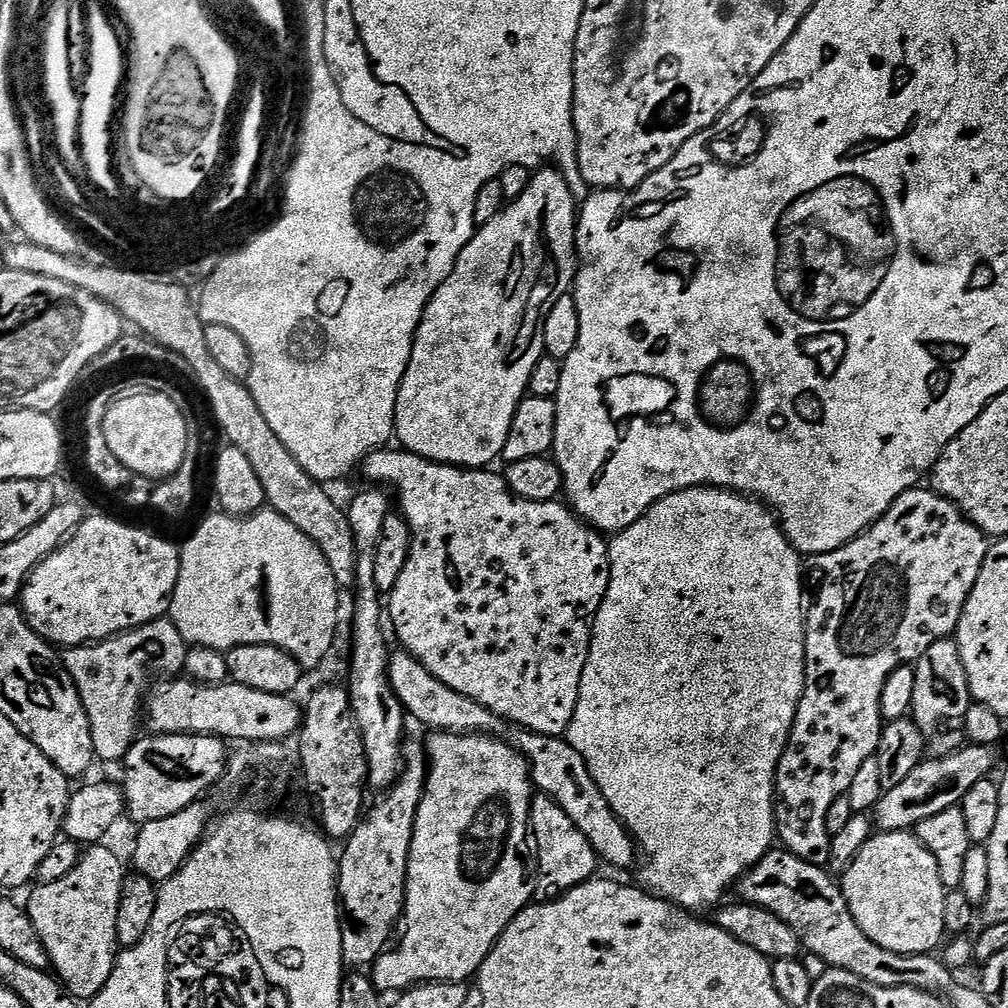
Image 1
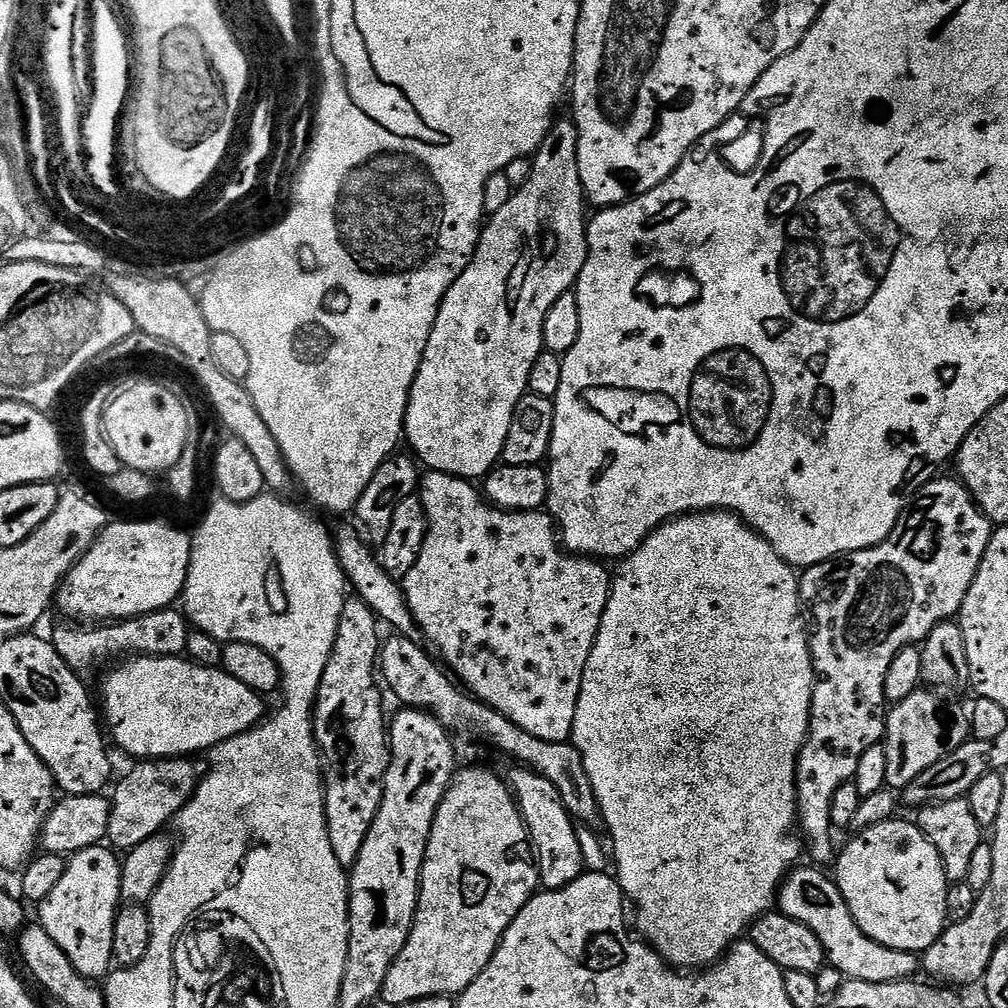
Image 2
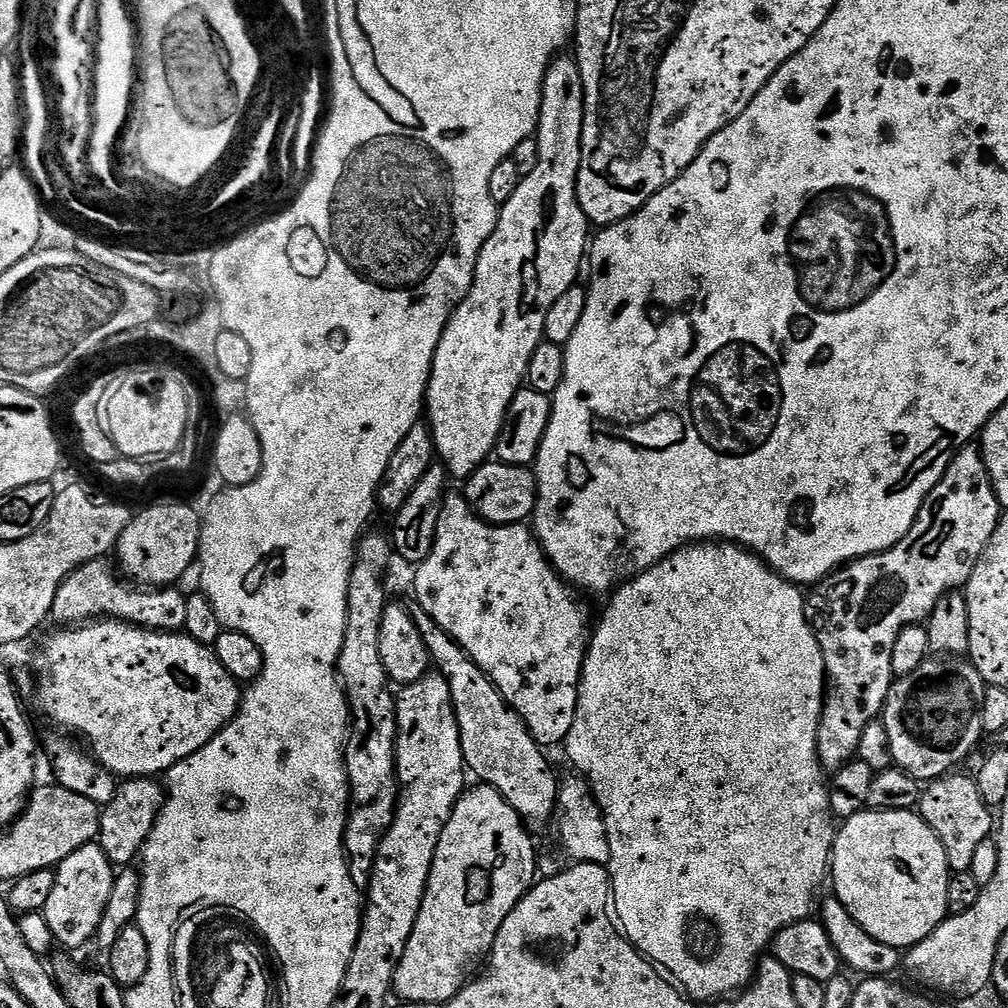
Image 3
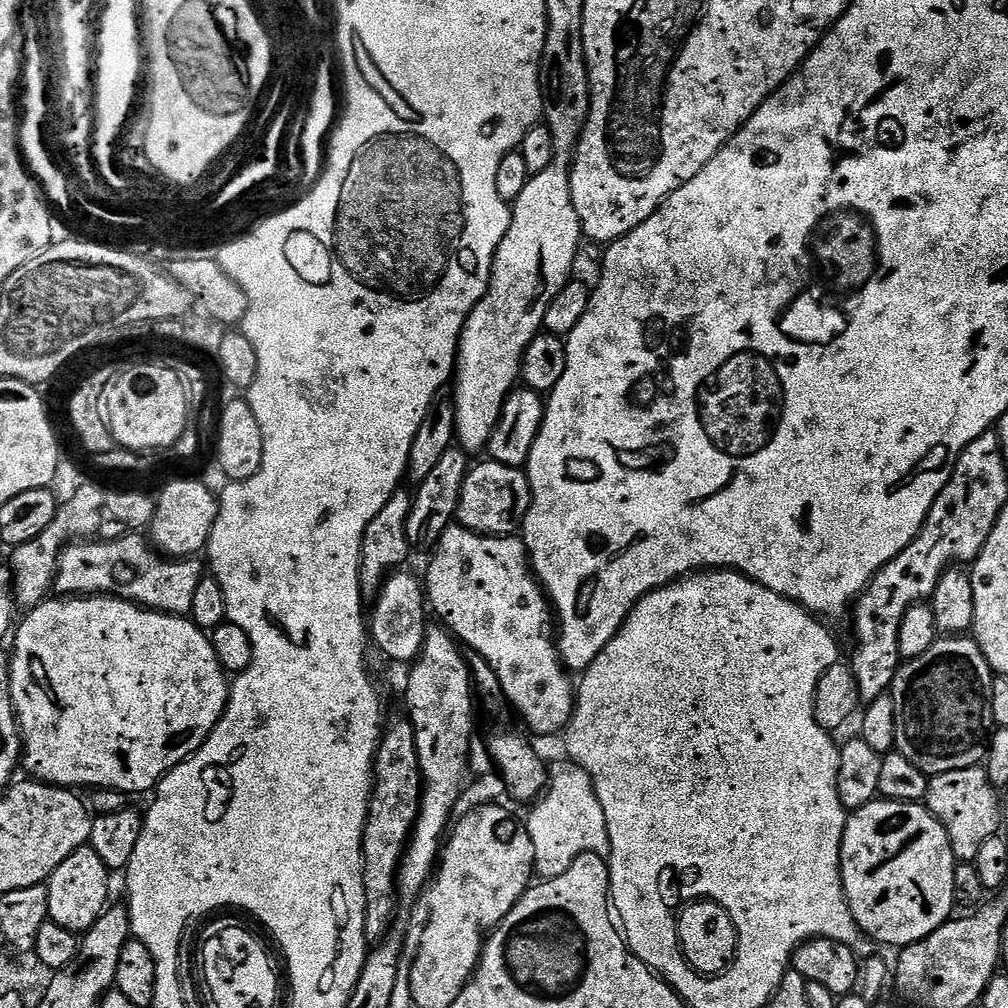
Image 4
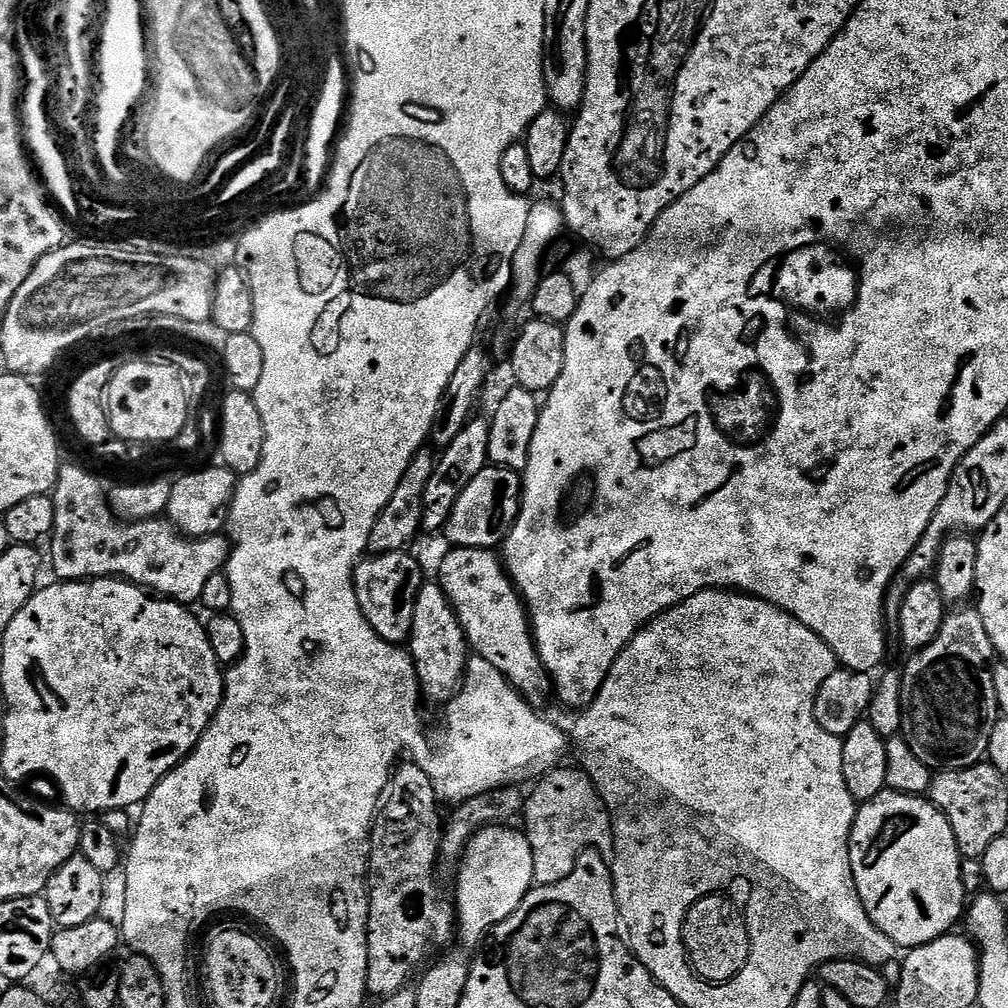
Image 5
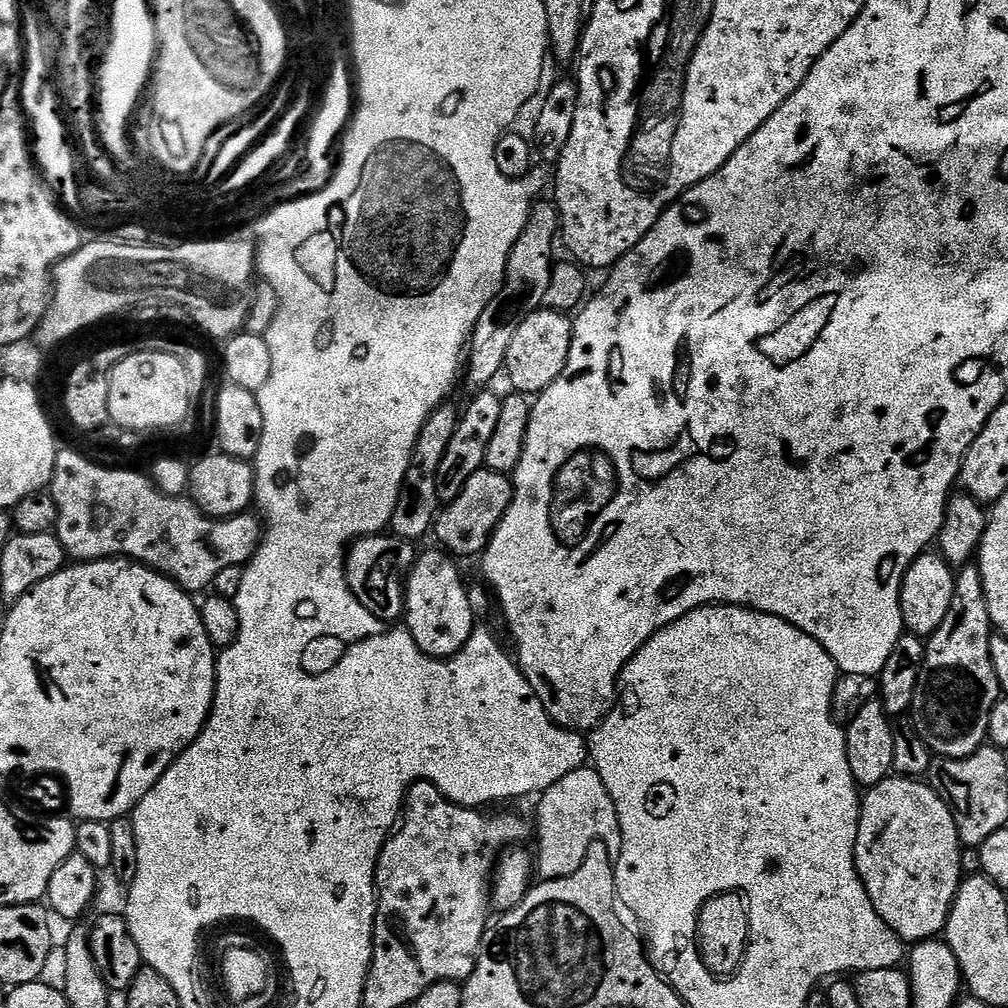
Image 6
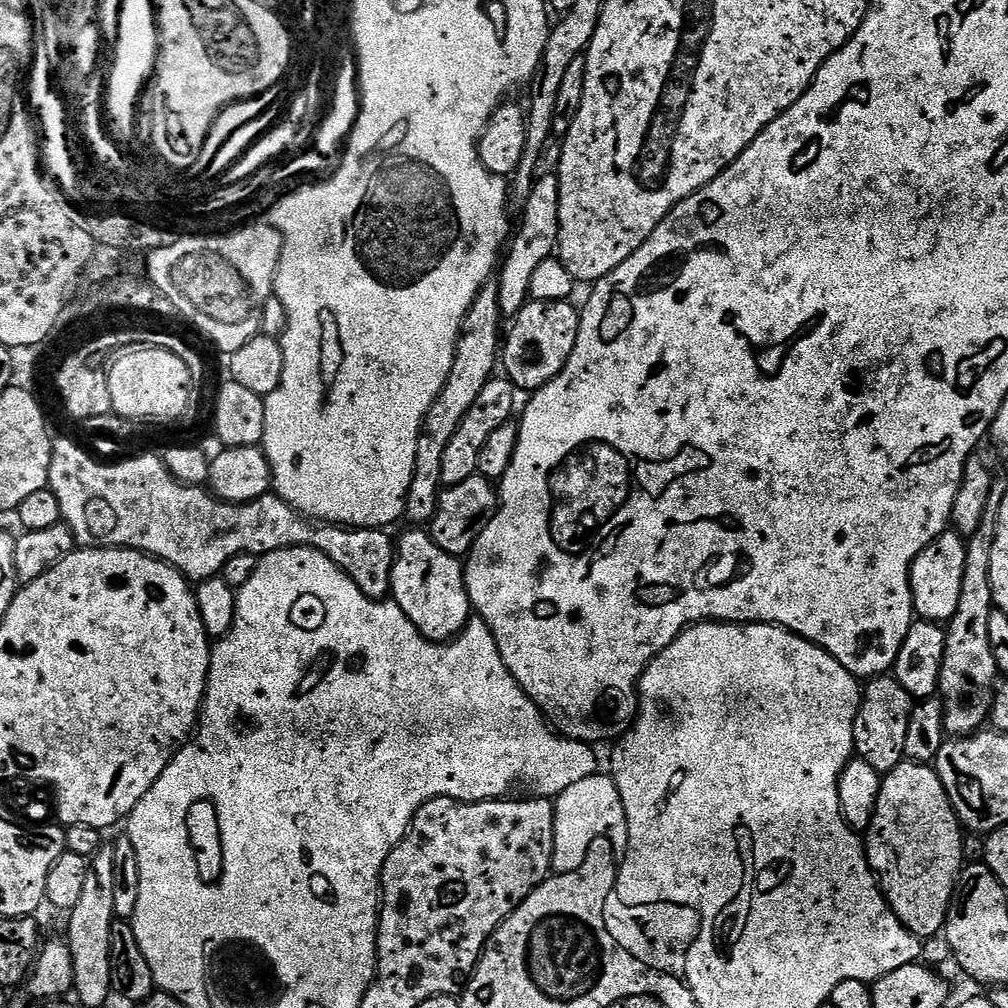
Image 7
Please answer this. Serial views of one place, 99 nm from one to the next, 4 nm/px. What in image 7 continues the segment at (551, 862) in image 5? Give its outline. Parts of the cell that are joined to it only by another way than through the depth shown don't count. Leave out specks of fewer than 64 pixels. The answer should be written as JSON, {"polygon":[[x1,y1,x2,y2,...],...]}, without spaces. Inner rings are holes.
{"polygon":[[597,774,590,778,581,778,574,786,569,786,567,790,562,790,560,796,554,800,554,854,552,855,552,872,555,875,574,874,574,870,578,870,578,866,582,866,582,862,586,862,586,854,590,854,590,846,597,838,606,838,614,846,614,855,617,858,623,858,628,849,628,823,626,822,626,810,622,806,622,794,618,794,618,786,613,782,611,775]]}

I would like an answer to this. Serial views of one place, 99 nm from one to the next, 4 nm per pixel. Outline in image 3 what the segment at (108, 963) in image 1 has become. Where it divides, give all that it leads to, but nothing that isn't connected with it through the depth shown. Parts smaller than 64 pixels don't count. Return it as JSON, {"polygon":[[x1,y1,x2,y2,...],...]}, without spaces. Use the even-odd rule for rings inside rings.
{"polygon":[[93,842,74,850,70,858,63,860,55,869,54,890,50,894,50,899,46,901,44,907,44,917,54,934,56,944,65,944,68,948,80,948,83,944,92,944,96,939,98,922,102,922,102,910,106,902,110,902,110,890,116,881,114,865,106,858,106,854,100,849,99,843]]}

